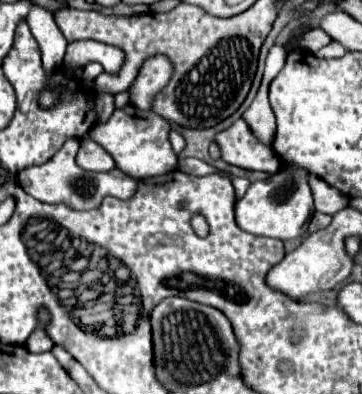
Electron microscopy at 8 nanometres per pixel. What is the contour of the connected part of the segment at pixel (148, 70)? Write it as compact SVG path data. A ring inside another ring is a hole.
M153 56L143 64L133 88L131 88L131 102L137 108L151 110L151 100L157 92L161 92L163 86L167 86L167 80L171 78L171 64L165 56Z

